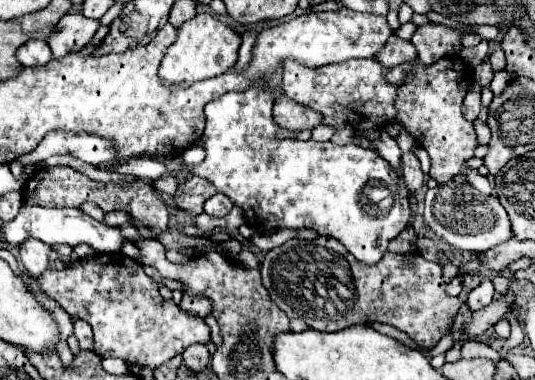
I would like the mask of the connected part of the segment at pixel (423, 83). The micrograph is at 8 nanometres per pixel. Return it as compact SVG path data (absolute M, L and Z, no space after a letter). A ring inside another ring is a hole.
M457 56L441 58L431 66L423 66L419 60L415 60L415 66L399 64L391 68L387 72L387 82L393 84L401 82L395 102L397 120L429 152L431 156L429 176L439 184L445 184L455 174L463 172L467 182L477 188L481 194L493 196L493 188L487 176L480 175L477 169L470 169L465 165L465 160L473 158L473 150L479 144L473 124L469 124L469 120L461 112L461 102L465 98L465 92L473 84L471 68L465 62L461 62L461 58Z

